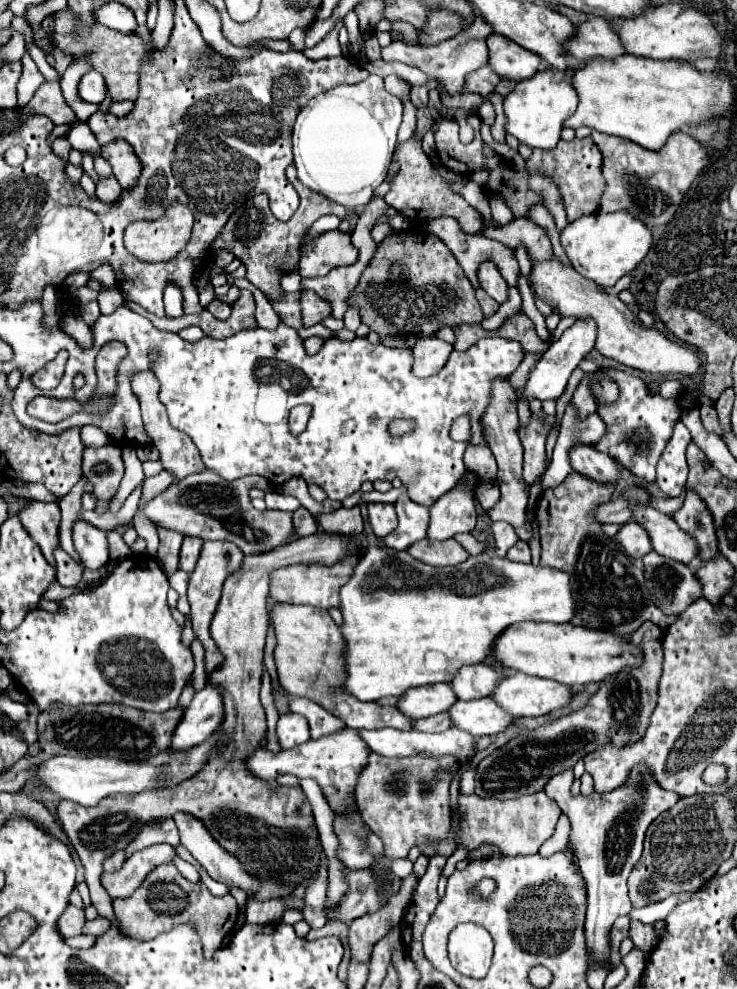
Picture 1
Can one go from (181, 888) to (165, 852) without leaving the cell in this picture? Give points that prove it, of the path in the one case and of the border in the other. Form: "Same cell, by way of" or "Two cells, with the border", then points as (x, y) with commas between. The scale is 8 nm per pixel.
Two cells, with the border (112, 900), (130, 897), (139, 889), (153, 869), (156, 869), (159, 865), (173, 863)

